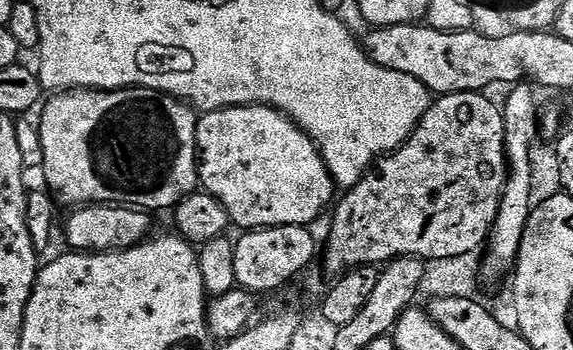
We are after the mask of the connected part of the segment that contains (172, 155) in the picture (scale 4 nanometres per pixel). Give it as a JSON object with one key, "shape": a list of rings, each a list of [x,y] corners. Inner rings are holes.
{"shape":[[[141,87],[72,89],[51,97],[50,102],[45,102],[46,110],[37,127],[44,143],[44,185],[63,206],[128,205],[147,211],[170,211],[199,188],[198,117],[187,102]]]}

